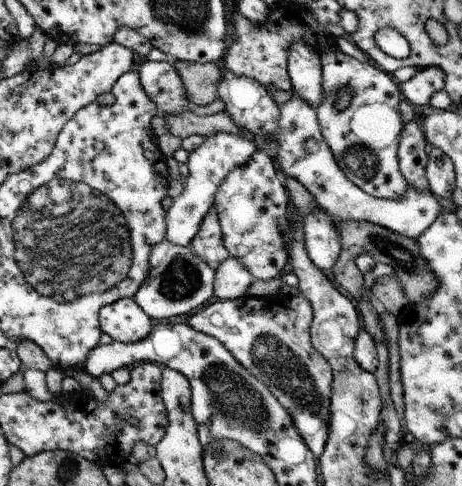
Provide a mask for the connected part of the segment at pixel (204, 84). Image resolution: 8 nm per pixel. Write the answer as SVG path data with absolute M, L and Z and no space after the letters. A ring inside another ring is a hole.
M175 60L174 65L184 82L189 102L207 106L218 98L217 84L221 80L221 70L217 63L200 64Z

